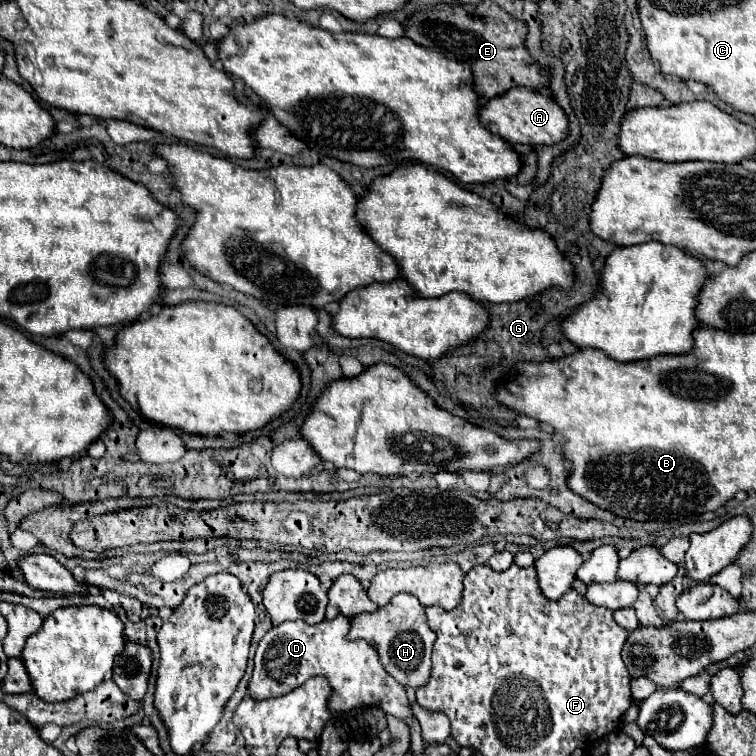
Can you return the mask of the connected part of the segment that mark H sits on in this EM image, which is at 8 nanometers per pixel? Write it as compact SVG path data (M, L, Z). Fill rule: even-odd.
M396 594L392 600L374 610L374 612L360 612L350 620L350 640L366 640L370 642L376 652L382 668L404 688L422 688L430 680L430 670L432 670L432 644L436 640L436 634L428 628L426 624L426 614L424 606L418 604L414 596L408 594Z

